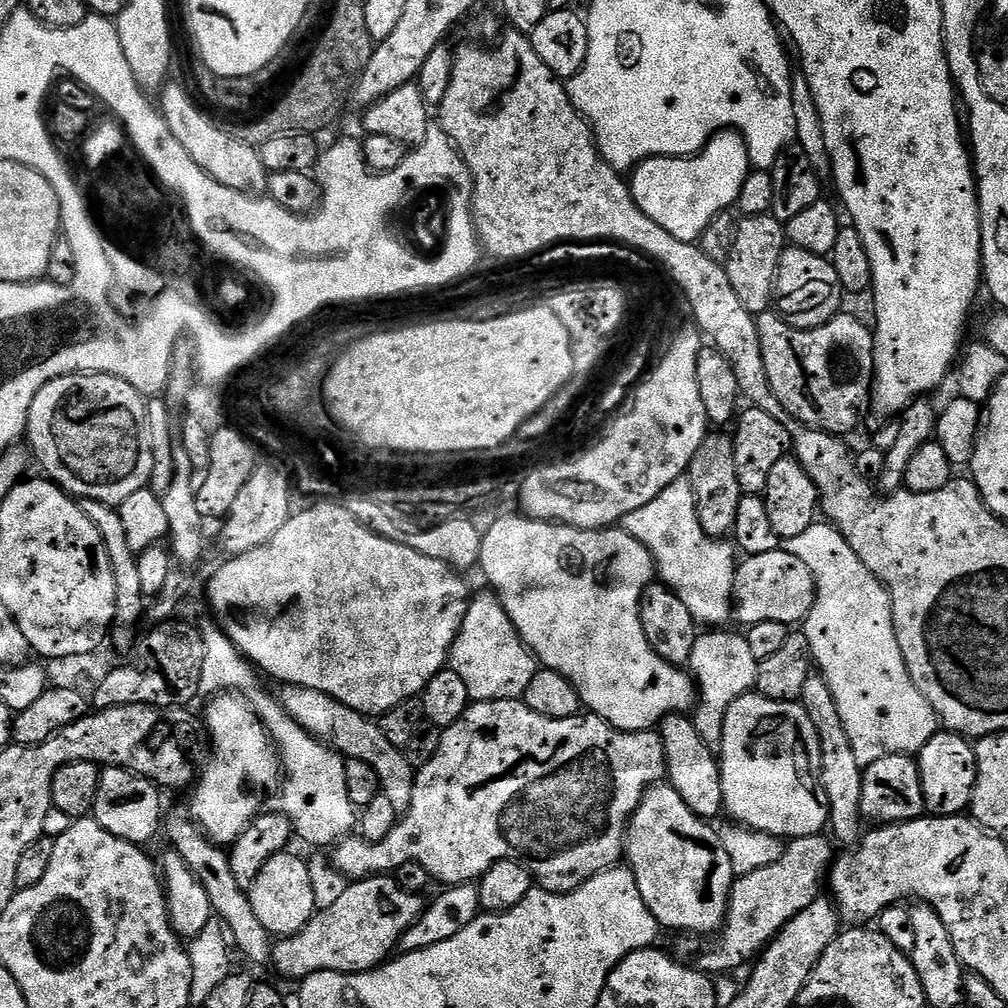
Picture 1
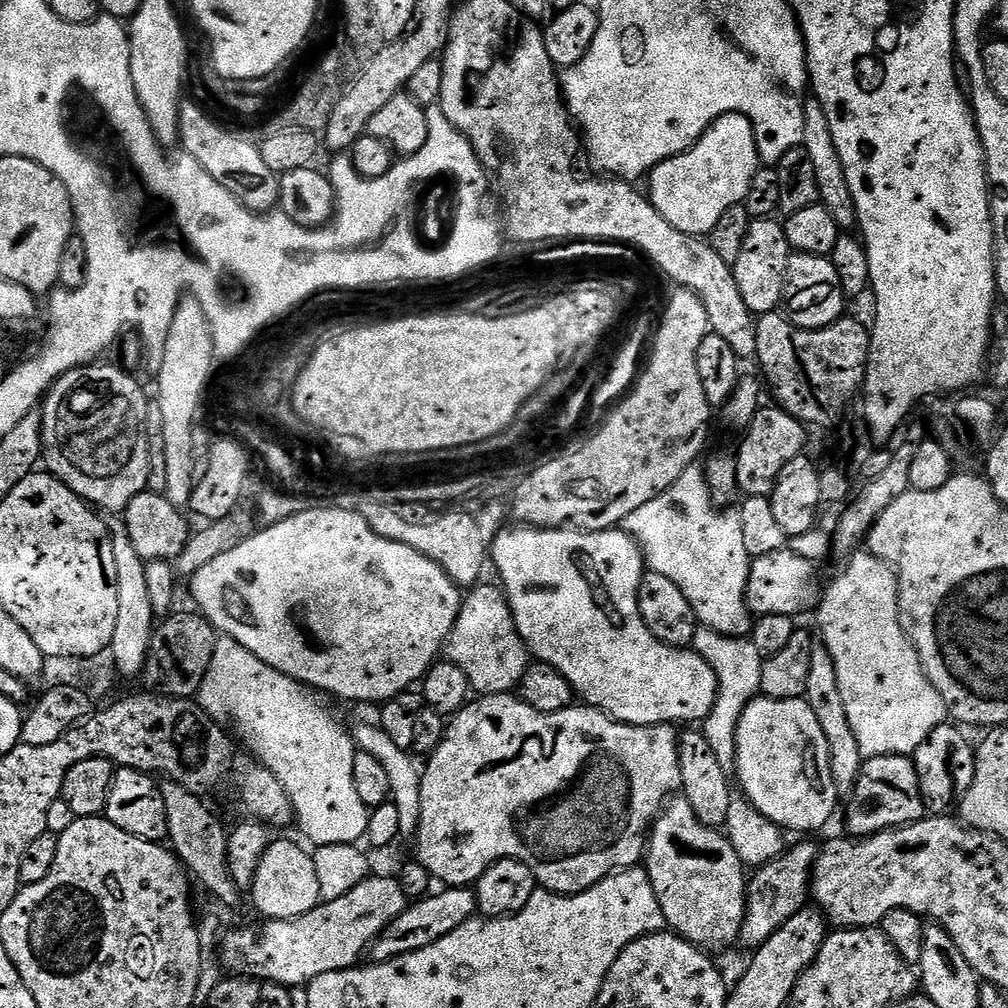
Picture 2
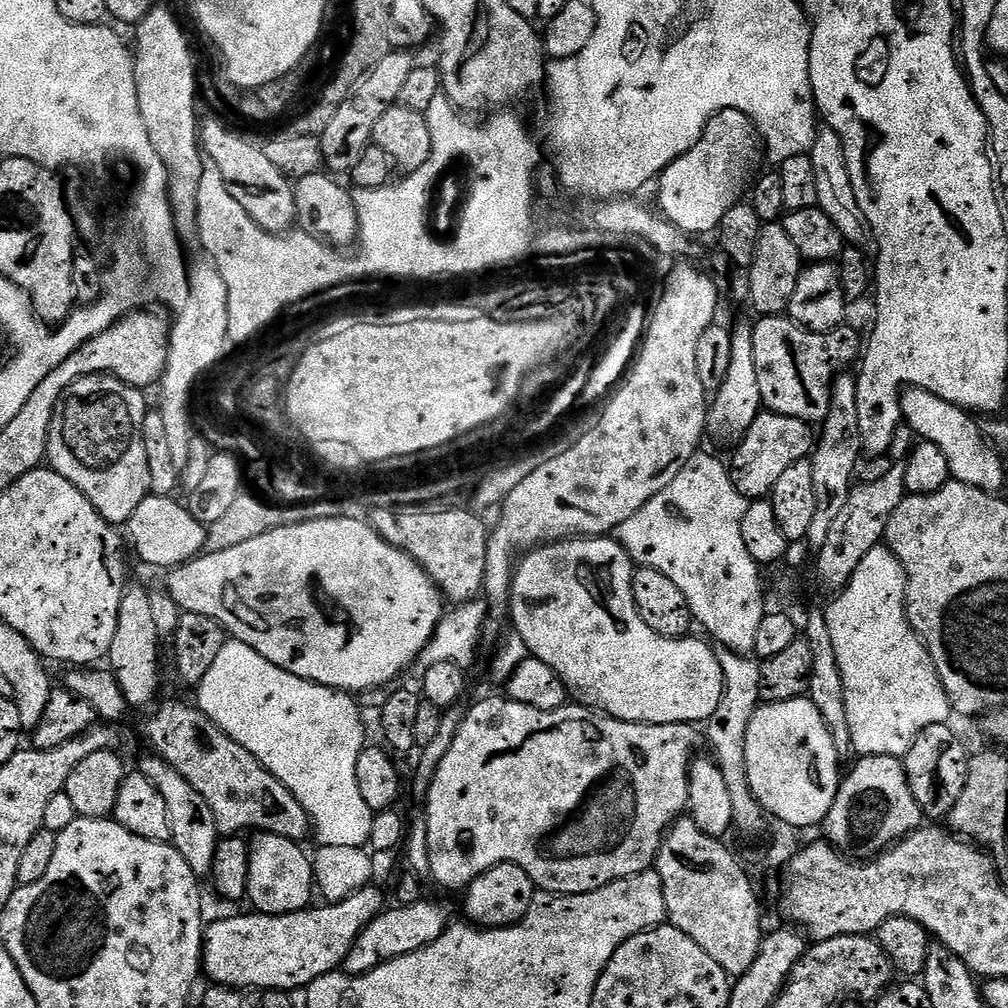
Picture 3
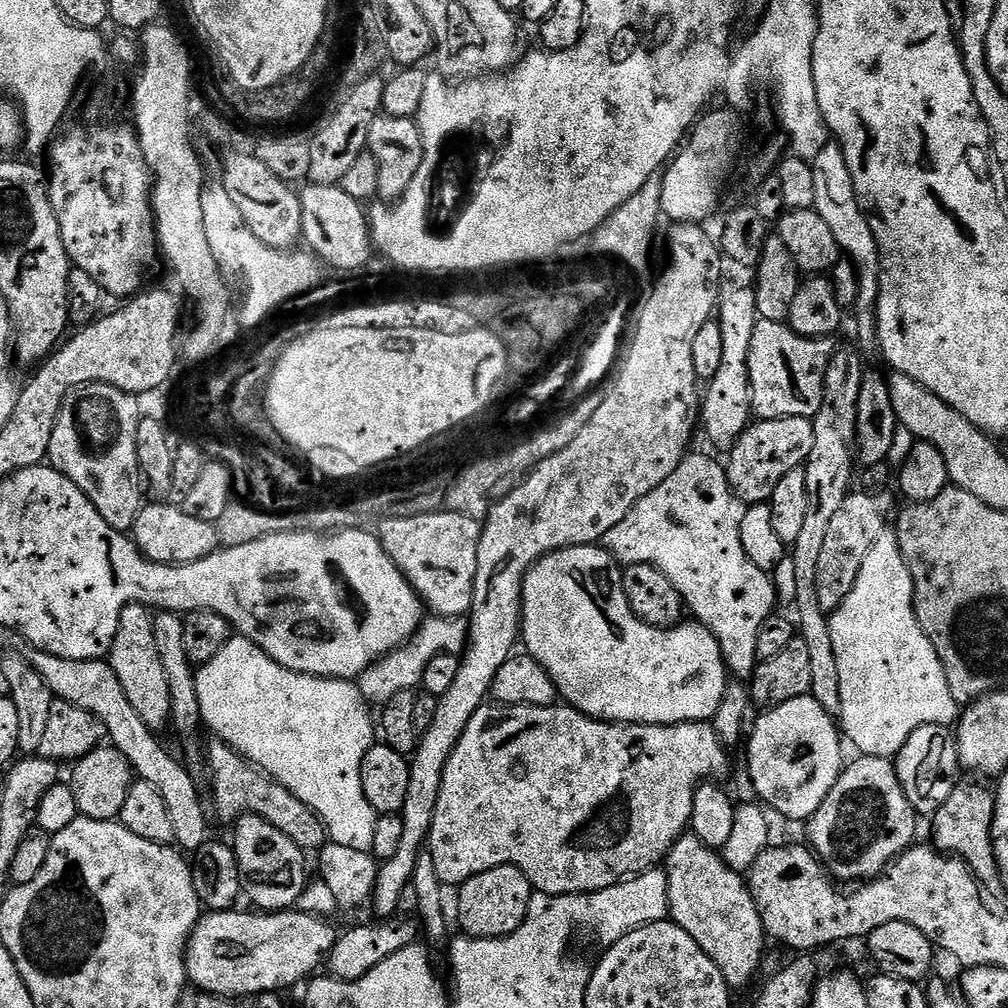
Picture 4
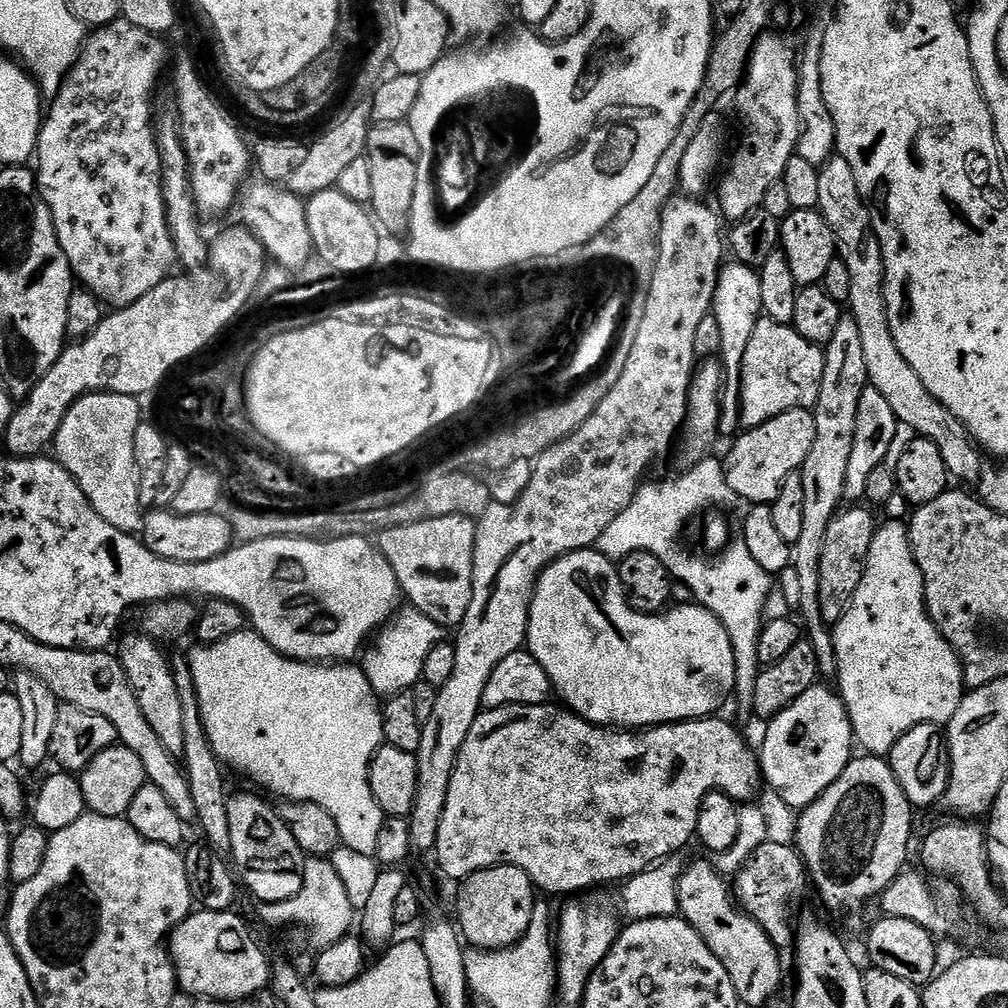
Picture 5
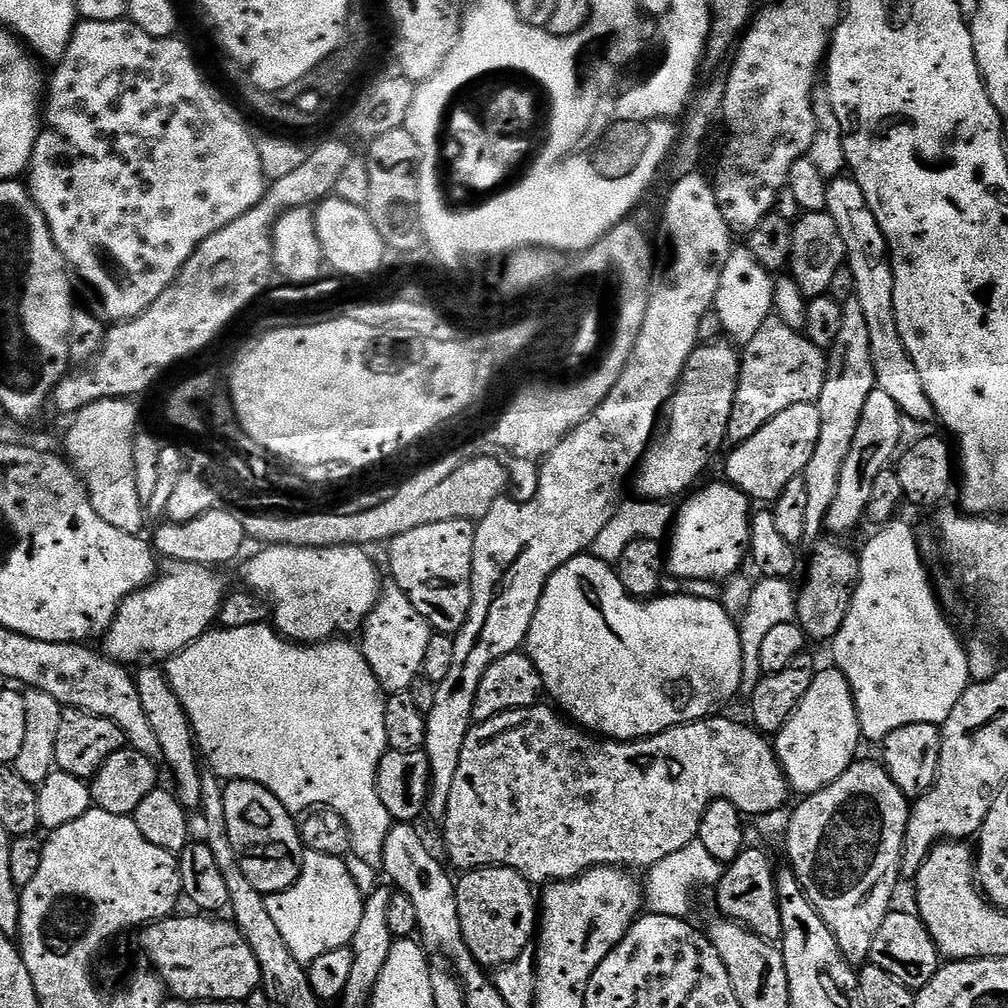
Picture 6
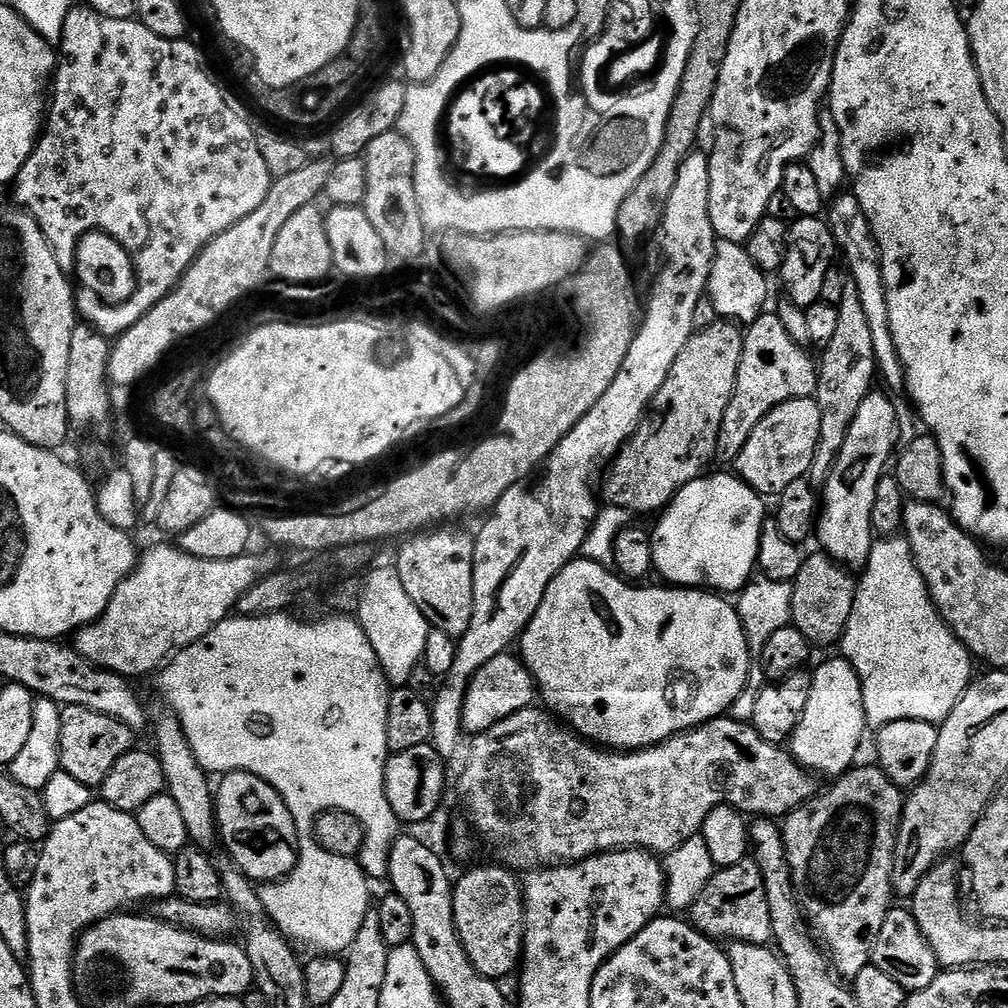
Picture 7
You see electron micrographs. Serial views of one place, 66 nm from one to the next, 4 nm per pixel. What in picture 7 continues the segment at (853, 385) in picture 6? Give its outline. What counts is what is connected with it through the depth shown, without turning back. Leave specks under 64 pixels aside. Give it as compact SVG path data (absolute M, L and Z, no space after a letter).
M845 290L842 294L842 302L838 306L838 327L834 330L834 338L830 338L830 346L822 350L821 356L824 357L818 360L820 377L814 399L818 410L822 410L822 434L818 436L818 450L814 452L810 473L810 479L816 486L823 485L831 474L858 406L873 391L875 384L872 383L878 380L874 338L870 335L870 322L866 322L866 313L862 310L862 298L858 298L856 291Z

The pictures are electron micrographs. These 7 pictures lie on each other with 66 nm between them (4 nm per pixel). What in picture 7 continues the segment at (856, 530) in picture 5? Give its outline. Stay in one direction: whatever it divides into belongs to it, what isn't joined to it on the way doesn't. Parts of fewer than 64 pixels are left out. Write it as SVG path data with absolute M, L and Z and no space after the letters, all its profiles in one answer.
M816 550L813 556L805 555L802 570L798 570L791 585L791 627L797 628L808 639L808 643L817 649L828 648L831 644L832 647L839 645L846 630L846 622L850 622L850 610L854 610L857 577L843 564L835 562L831 556Z

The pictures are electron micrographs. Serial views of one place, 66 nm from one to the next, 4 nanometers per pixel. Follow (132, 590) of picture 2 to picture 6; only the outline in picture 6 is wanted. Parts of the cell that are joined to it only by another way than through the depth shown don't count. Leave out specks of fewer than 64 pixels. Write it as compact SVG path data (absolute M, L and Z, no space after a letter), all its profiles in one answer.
M140 666L135 669L134 679L138 686L138 699L146 709L146 719L154 729L154 738L158 738L160 747L160 760L172 771L172 780L176 797L180 804L189 810L200 807L200 777L201 769L196 769L198 764L198 749L196 738L192 735L192 723L174 690L168 681L167 671L160 666Z

